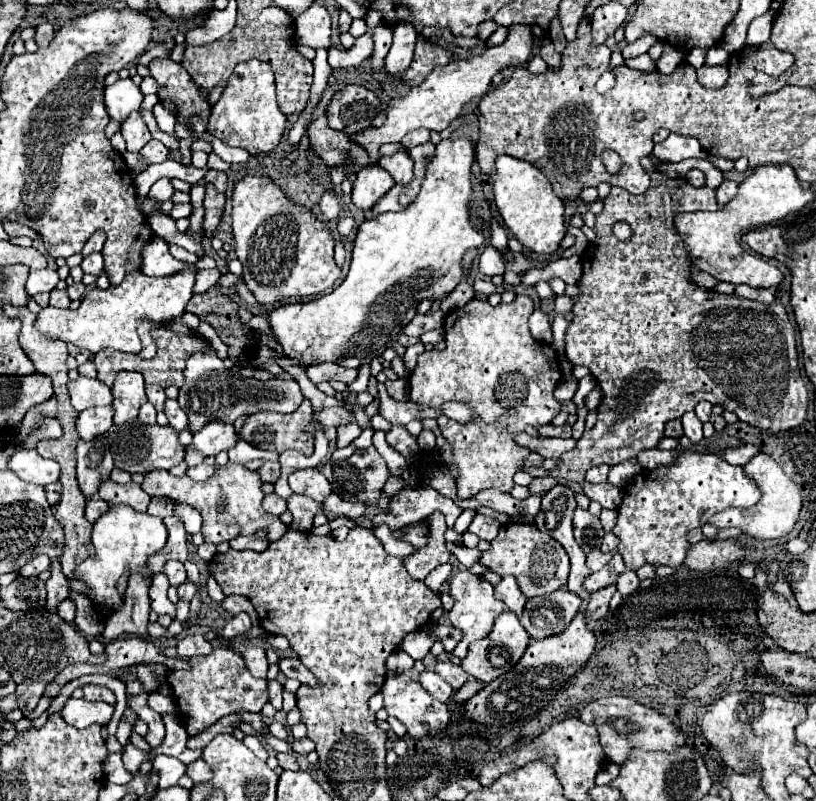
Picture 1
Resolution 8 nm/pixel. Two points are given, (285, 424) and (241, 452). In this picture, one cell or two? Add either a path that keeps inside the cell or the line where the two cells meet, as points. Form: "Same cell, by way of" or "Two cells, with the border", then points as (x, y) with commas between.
Two cells, with the border (239, 440), (244, 440), (246, 441), (246, 443), (250, 443), (250, 445), (258, 447), (258, 449), (272, 451), (274, 453), (280, 454)

